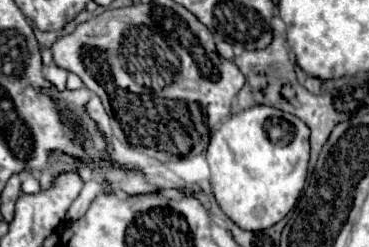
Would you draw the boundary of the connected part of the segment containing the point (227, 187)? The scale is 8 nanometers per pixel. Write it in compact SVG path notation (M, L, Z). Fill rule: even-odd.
M257 105L231 115L211 133L207 147L213 195L223 213L247 231L263 231L281 221L297 203L307 177L309 129L291 113Z

